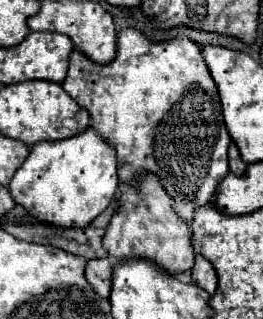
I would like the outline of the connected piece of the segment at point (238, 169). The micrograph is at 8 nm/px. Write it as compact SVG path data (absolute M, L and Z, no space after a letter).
M231 144L231 146L229 146L229 170L231 170L233 174L241 176L241 172L245 172L245 168L247 168L247 164L243 162L243 158L241 158L241 154L239 154L239 148L237 148L235 144Z

